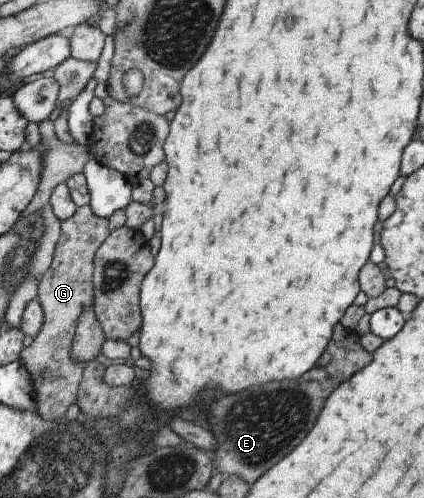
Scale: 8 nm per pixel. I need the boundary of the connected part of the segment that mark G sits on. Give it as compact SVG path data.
M89 205L76 208L76 212L67 219L58 223L60 236L54 247L54 256L51 265L39 279L36 297L42 309L42 324L28 347L23 347L18 359L29 372L34 393L36 413L44 420L56 420L63 416L67 407L76 401L76 393L82 378L82 362L75 362L70 357L70 345L78 317L89 305L92 307L94 289L92 284L93 260L96 249L109 235L108 218L96 216Z

